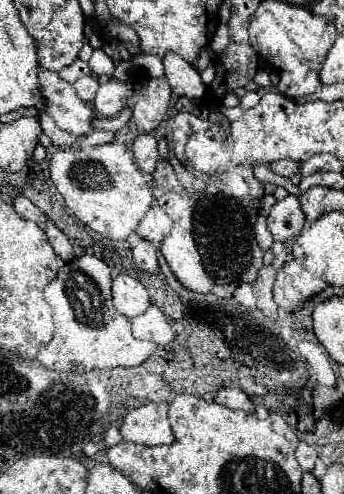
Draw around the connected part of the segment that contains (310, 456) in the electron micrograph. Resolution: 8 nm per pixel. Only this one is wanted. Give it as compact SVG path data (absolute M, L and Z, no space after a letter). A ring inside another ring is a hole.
M300 441L298 449L296 449L296 459L298 459L302 471L312 471L314 469L314 461L318 459L318 451L312 445Z

